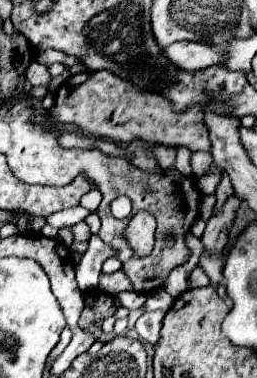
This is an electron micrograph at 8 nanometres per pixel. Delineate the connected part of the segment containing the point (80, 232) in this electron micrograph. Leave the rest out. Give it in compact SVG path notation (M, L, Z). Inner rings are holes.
M78 222L78 224L70 226L70 230L72 230L72 236L74 236L76 242L84 242L84 240L90 238L90 228L88 228L86 222Z

